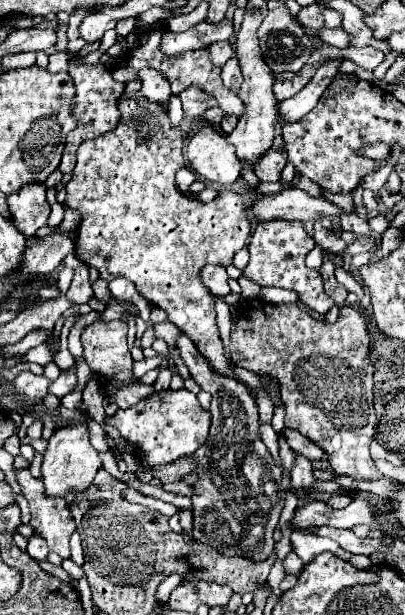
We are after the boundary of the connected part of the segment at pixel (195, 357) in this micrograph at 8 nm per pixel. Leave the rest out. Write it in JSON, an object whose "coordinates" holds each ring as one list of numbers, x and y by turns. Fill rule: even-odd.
{"coordinates":[[185,333,179,335,177,349,193,381,203,391,209,391,213,395,209,409,211,429,207,435,207,443,199,447,193,455,185,455,167,465,157,465,153,467,153,475,159,477,163,483,177,483,183,481,187,475,197,475,197,481,191,485,191,535,225,555,239,555,253,561,263,561,269,557,275,545,273,531,279,523,285,491,281,485,281,467,275,463,273,455,259,435,259,413,255,397,251,389,241,381,215,371],[263,533,265,541,257,541]]}

